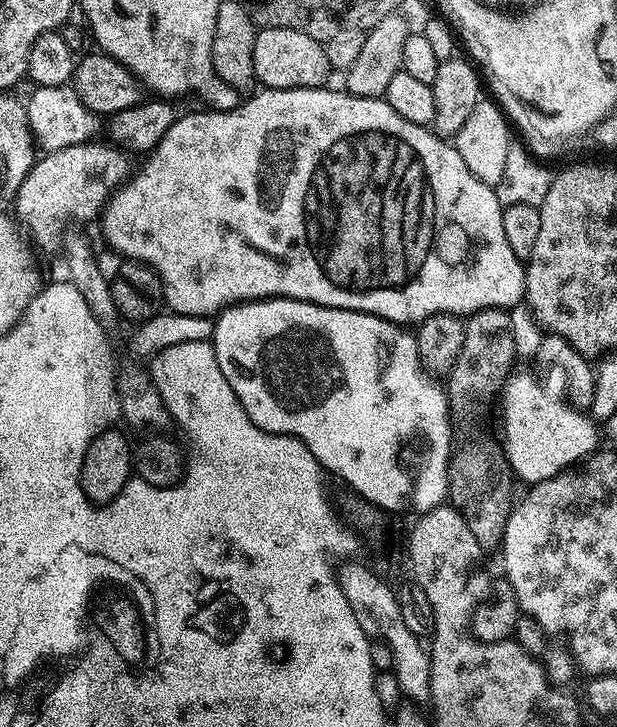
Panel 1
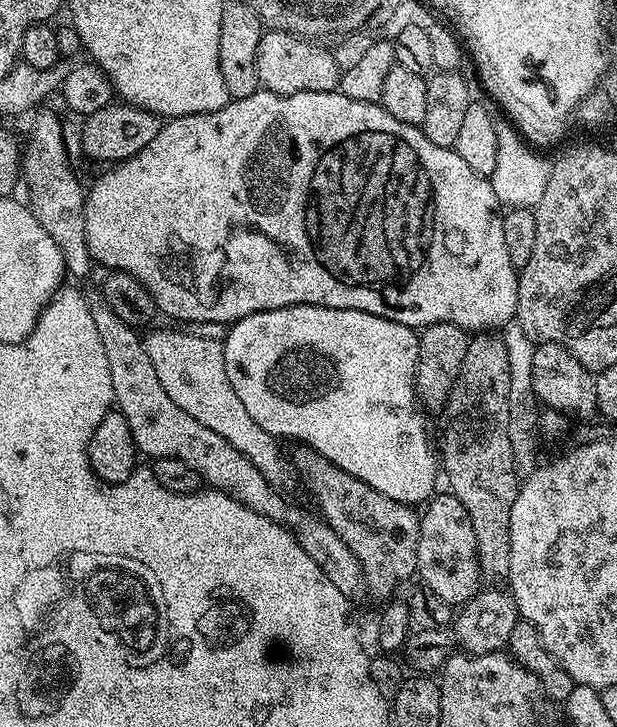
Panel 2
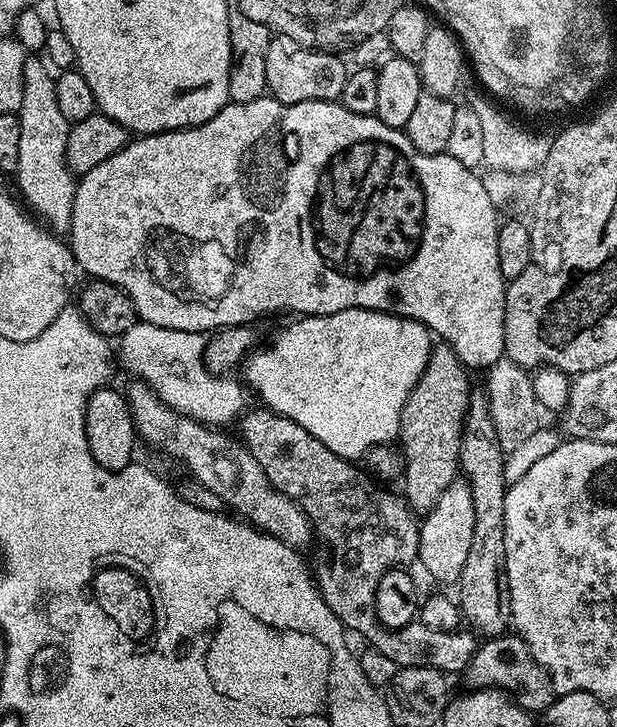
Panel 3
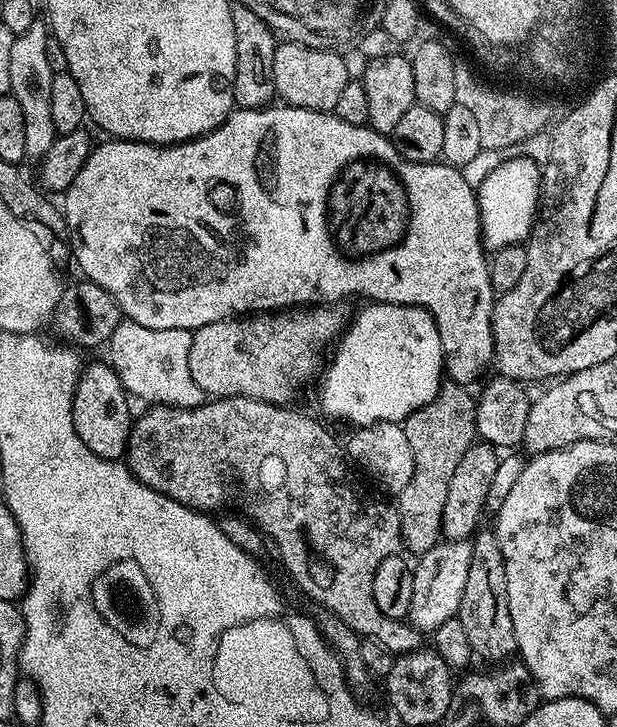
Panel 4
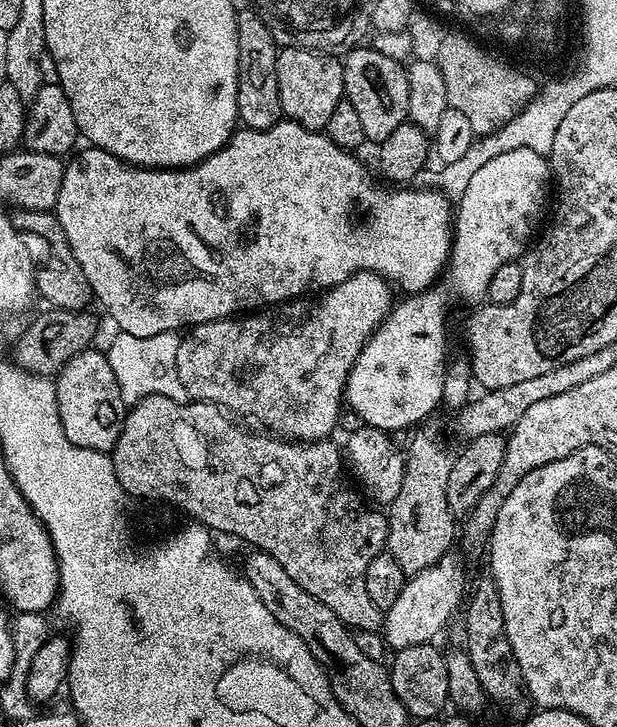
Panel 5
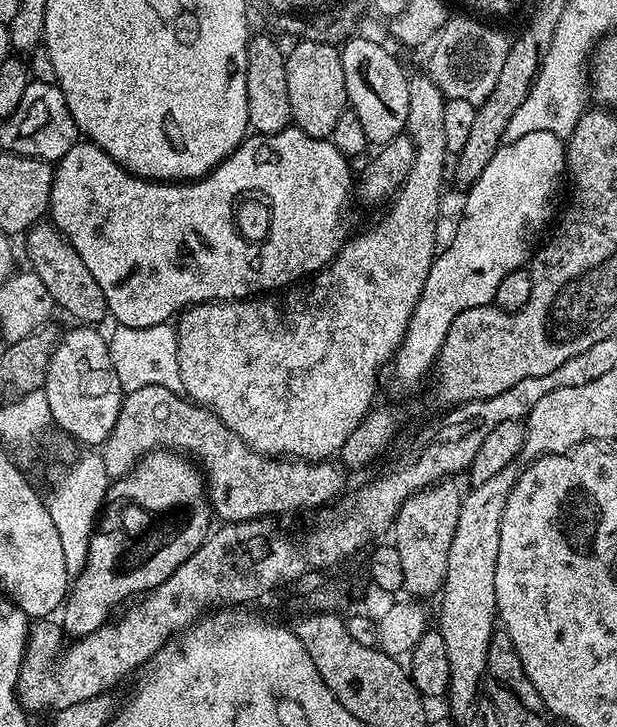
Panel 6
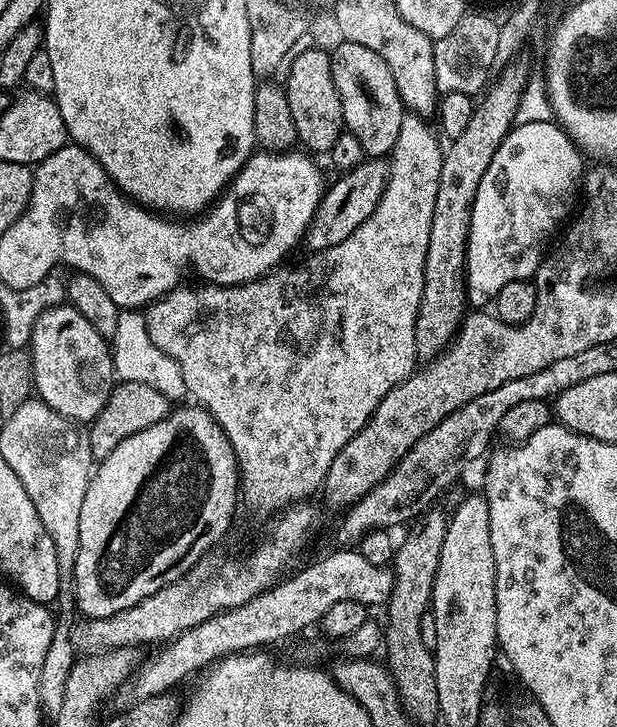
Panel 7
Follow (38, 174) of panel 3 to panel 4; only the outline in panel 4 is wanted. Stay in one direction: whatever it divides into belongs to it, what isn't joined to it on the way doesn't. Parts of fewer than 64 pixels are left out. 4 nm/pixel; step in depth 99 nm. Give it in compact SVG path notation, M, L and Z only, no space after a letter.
M34 22L28 30L13 39L10 48L10 95L16 99L18 106L22 106L22 118L26 122L26 153L29 157L36 156L36 158L43 158L58 137L50 114L54 73L46 54L49 37L49 29L43 23Z

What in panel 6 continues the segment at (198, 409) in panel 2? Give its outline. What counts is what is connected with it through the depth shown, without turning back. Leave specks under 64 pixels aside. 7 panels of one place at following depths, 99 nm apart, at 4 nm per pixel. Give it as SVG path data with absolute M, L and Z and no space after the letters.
M171 323L155 324L149 328L113 327L108 340L110 358L120 379L121 389L133 392L142 386L162 386L177 394L183 393L182 374L178 366L176 331Z

